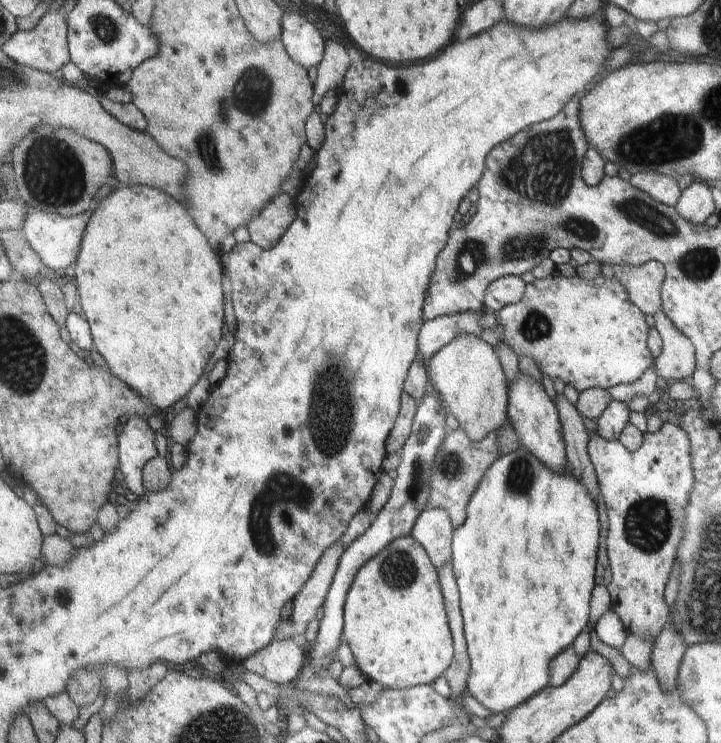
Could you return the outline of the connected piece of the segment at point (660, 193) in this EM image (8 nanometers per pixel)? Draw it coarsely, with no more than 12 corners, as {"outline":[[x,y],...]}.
{"outline":[[638,172],[629,182],[670,207],[680,197],[676,181],[658,172]]}

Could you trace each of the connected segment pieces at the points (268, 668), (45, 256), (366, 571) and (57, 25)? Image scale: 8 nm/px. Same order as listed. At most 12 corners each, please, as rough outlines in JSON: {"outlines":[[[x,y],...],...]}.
{"outlines":[[[274,640],[248,656],[251,672],[284,685],[307,667],[307,650]],[[31,209],[23,230],[45,266],[71,272],[93,210]],[[413,536],[363,565],[344,640],[387,689],[454,663],[438,571]],[[59,1],[32,31],[2,48],[16,63],[51,74],[72,61]]]}

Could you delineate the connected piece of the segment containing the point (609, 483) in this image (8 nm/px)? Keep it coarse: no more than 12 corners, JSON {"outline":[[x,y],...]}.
{"outline":[[589,433],[611,609],[662,632],[693,488],[689,438]]}

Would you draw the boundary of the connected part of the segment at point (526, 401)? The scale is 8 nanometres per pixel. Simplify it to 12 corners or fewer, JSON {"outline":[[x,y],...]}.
{"outline":[[520,372],[509,422],[555,472],[570,470],[558,405]]}

